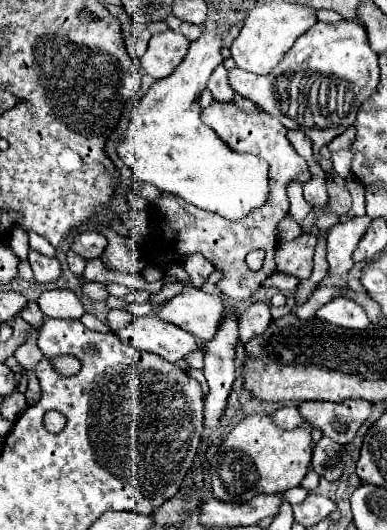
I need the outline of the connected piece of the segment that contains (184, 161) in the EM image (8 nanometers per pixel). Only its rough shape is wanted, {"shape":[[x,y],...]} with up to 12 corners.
{"shape":[[221,32],[141,98],[117,146],[139,180],[241,220],[269,164],[201,122]]}

